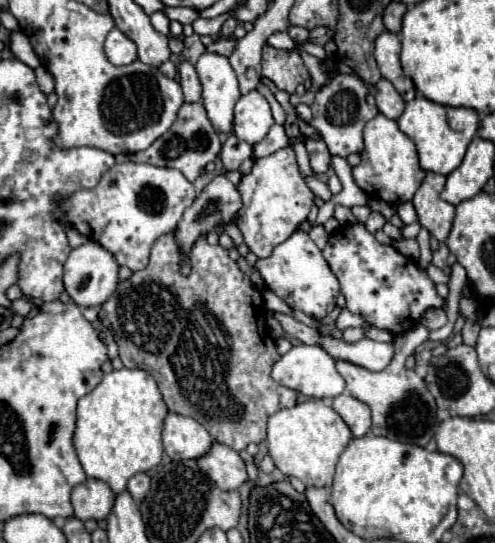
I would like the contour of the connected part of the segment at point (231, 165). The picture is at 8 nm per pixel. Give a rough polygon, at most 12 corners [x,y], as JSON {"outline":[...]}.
{"outline":[[234,133],[224,141],[224,169],[238,169],[252,155],[252,145]]}

